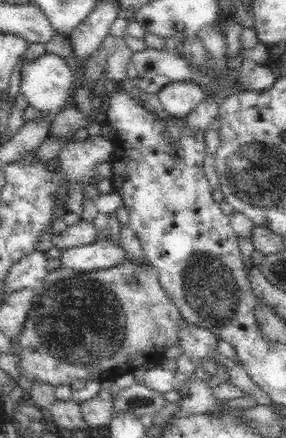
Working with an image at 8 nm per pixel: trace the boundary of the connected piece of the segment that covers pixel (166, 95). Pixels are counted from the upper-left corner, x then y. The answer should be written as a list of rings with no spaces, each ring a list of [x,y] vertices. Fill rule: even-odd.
[[[172,82],[157,92],[164,110],[172,115],[186,117],[207,96],[192,82]]]

